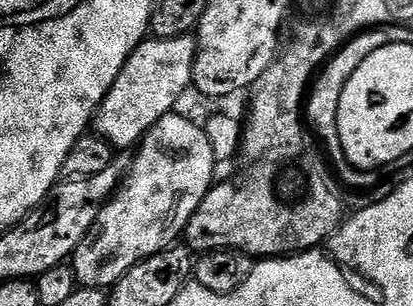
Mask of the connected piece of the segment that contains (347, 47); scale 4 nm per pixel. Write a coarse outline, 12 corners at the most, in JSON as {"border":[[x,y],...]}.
{"border":[[371,29],[350,38],[314,78],[303,117],[319,135],[337,179],[365,189],[374,174],[343,151],[343,87],[389,37]]}

